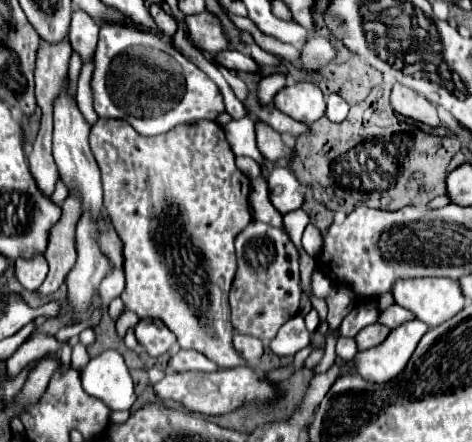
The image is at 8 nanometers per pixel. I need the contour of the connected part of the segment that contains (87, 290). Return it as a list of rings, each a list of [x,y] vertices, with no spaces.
[[[82,217],[82,221],[76,227],[76,239],[78,239],[78,261],[66,277],[68,301],[76,311],[86,311],[90,307],[92,295],[98,291],[98,281],[102,281],[106,269],[110,269],[110,261],[100,253],[98,247],[98,219],[90,221],[90,217]]]

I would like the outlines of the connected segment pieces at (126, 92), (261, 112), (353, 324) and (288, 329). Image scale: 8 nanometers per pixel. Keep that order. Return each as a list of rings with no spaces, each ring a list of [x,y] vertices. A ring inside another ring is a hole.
[[[148,9],[146,19],[132,19],[132,23],[134,25],[110,21],[100,23],[100,37],[94,57],[96,65],[90,81],[94,111],[98,117],[128,121],[142,135],[162,135],[172,131],[176,125],[196,123],[200,119],[216,121],[216,117],[224,113],[218,85],[182,53],[178,53],[166,35],[162,37]],[[146,25],[150,31],[146,31]],[[176,63],[182,65],[182,73],[186,73],[186,93],[182,97],[178,97]],[[152,69],[156,73],[160,95],[152,95]]]
[[[250,93],[250,97],[248,97],[248,107],[250,107],[250,111],[252,111],[258,119],[268,121],[268,125],[274,127],[274,129],[280,131],[280,133],[290,133],[290,135],[294,135],[294,137],[304,135],[304,133],[310,133],[310,127],[308,127],[308,125],[304,125],[304,123],[300,123],[300,121],[294,121],[292,117],[284,115],[284,113],[278,111],[278,109],[272,109],[272,107],[262,107],[262,109],[258,109],[258,105],[254,105],[254,93]]]
[[[376,301],[356,305],[344,317],[344,321],[340,325],[340,337],[354,337],[362,327],[366,327],[368,323],[374,323],[376,315],[378,315],[378,303]]]
[[[296,315],[280,327],[278,335],[270,341],[270,349],[274,355],[284,357],[284,355],[296,355],[308,343],[310,343],[310,333],[304,325],[304,317]]]

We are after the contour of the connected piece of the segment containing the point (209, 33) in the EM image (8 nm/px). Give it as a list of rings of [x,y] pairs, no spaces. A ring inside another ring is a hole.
[[[208,11],[186,17],[186,27],[188,27],[188,35],[190,35],[190,41],[194,43],[194,47],[208,51],[210,55],[228,47],[228,39],[224,37],[224,33],[220,29],[218,17],[214,17]]]

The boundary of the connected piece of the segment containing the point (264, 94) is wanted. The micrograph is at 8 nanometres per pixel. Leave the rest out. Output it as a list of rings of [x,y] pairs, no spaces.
[[[270,73],[266,77],[260,79],[258,83],[258,91],[256,91],[256,99],[260,105],[270,105],[272,97],[286,85],[286,75],[284,73]]]

